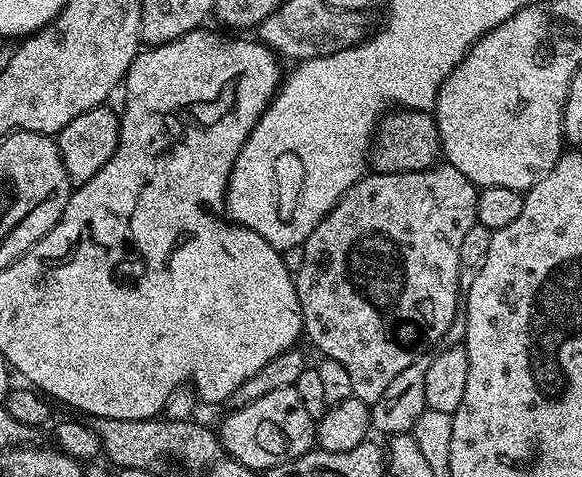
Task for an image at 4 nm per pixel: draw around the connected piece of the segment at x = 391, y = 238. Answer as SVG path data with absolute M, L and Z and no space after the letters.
M438 164L430 170L419 172L399 172L398 174L369 172L348 192L341 195L341 199L333 205L329 215L315 229L309 231L309 239L304 244L303 268L295 271L303 334L306 339L309 337L322 350L320 353L324 357L339 360L339 364L347 368L351 376L353 397L370 404L377 402L379 396L387 392L387 384L391 384L391 380L395 380L395 376L399 376L403 368L411 368L411 364L415 364L418 358L438 345L436 342L441 337L449 334L451 324L459 314L459 295L463 290L463 282L461 286L463 275L459 268L459 247L463 245L463 236L467 236L467 231L477 225L477 191L478 187L474 186L471 180L467 180L467 176L459 172L459 168L448 164Z

